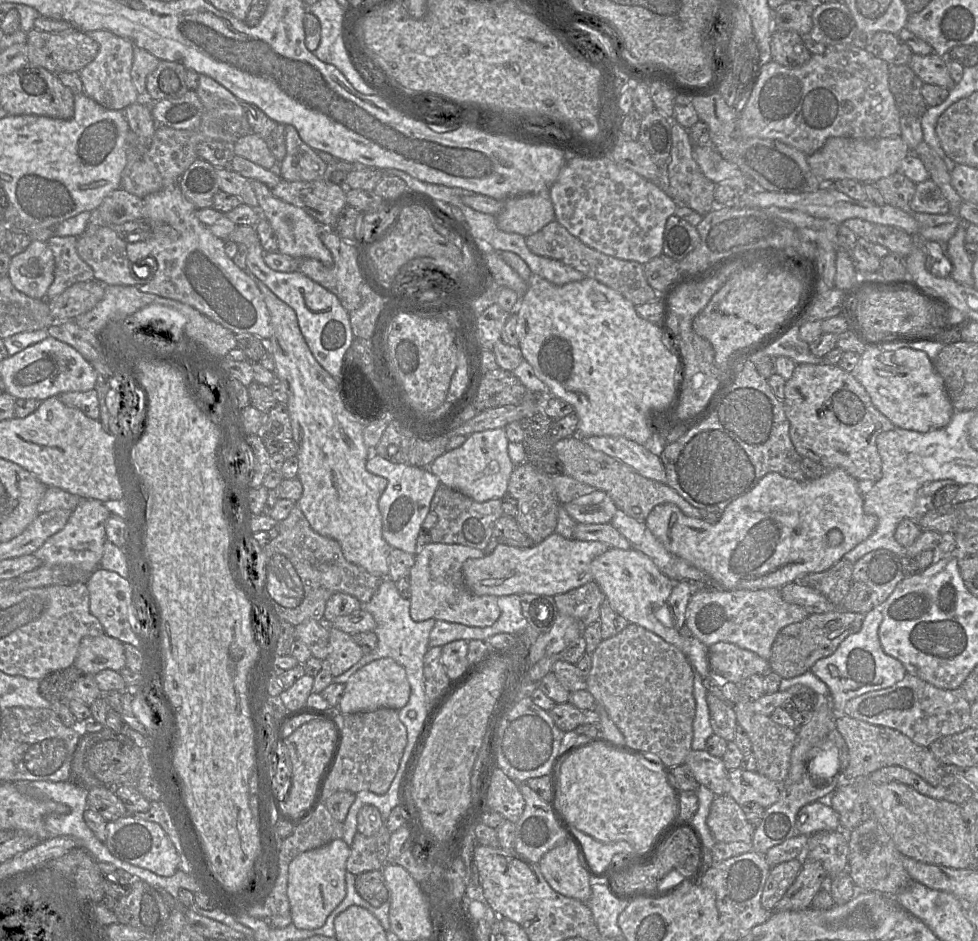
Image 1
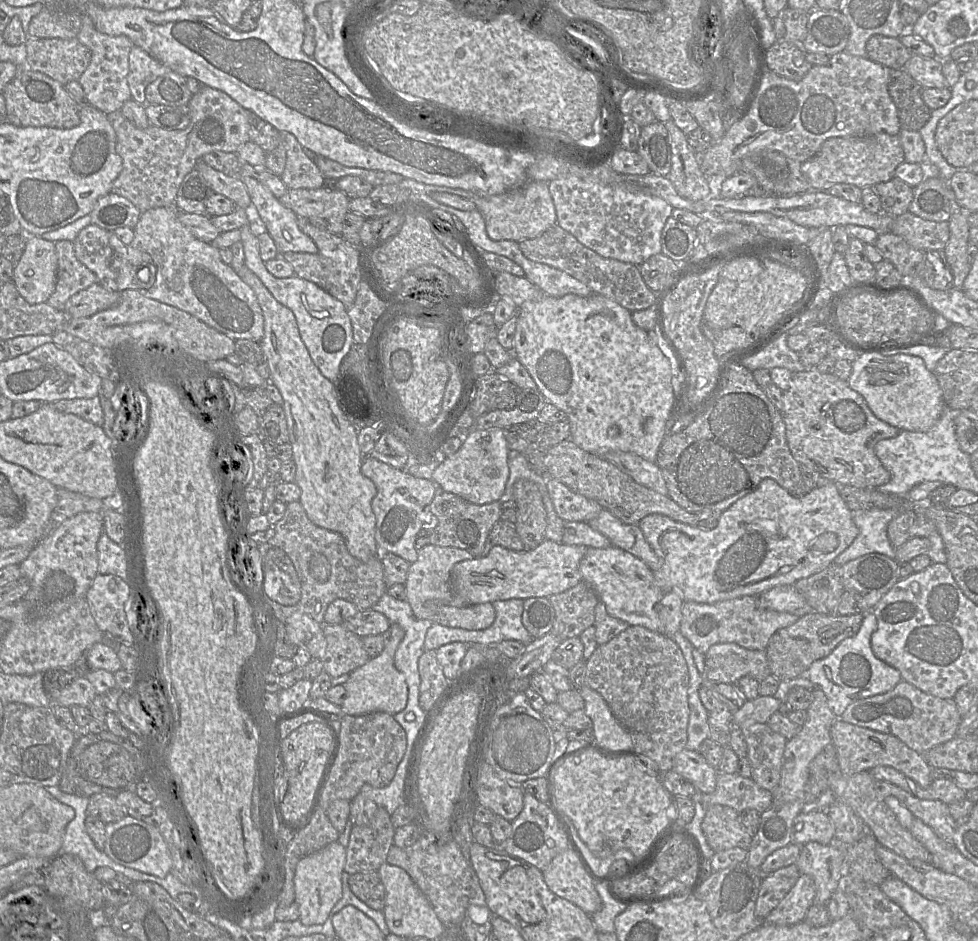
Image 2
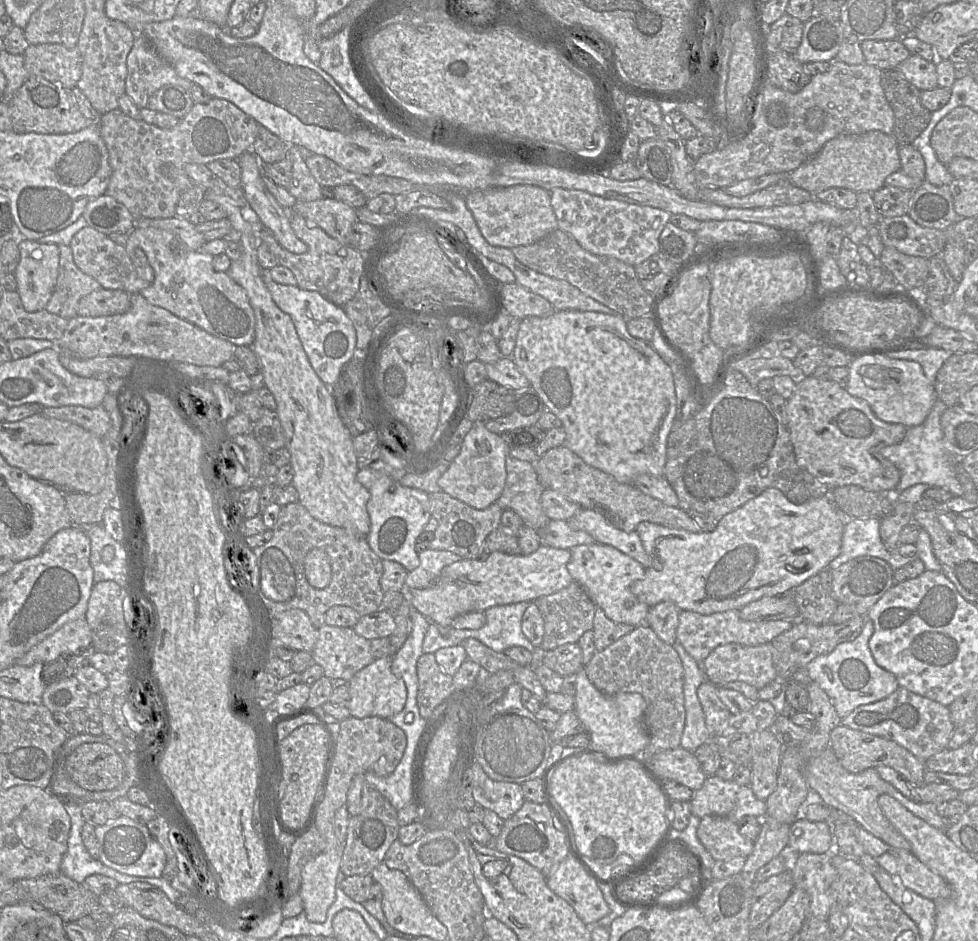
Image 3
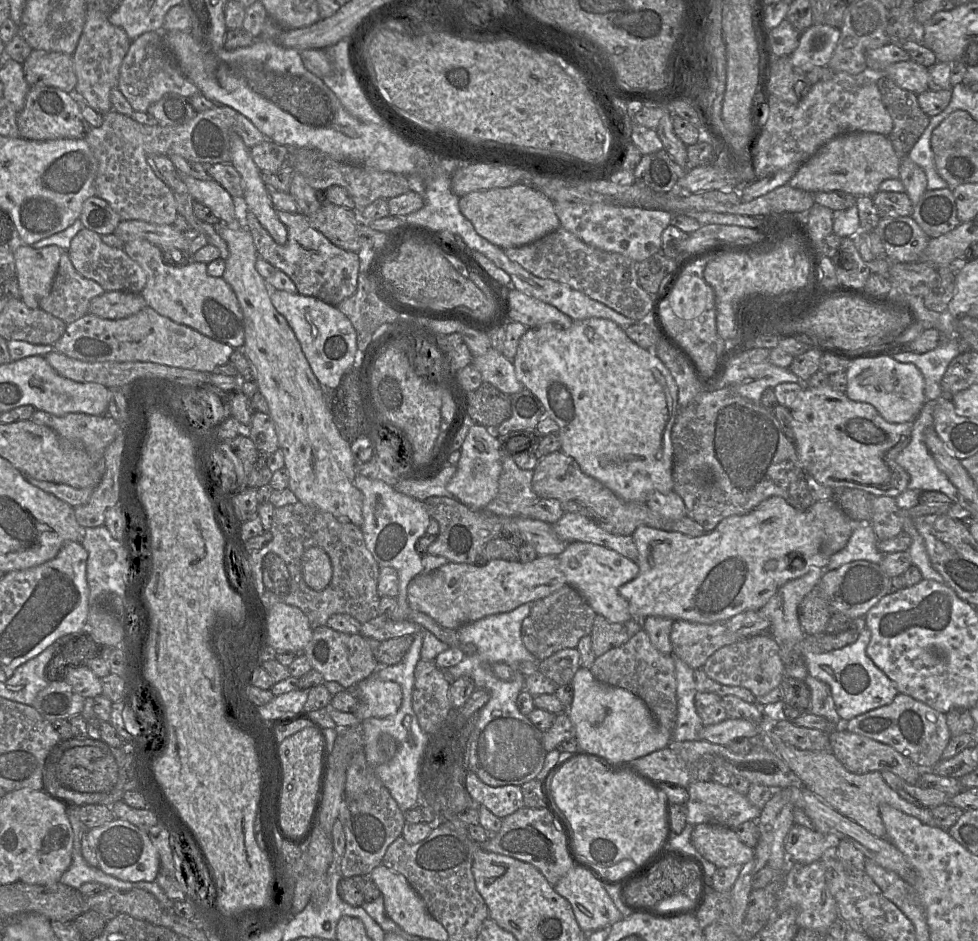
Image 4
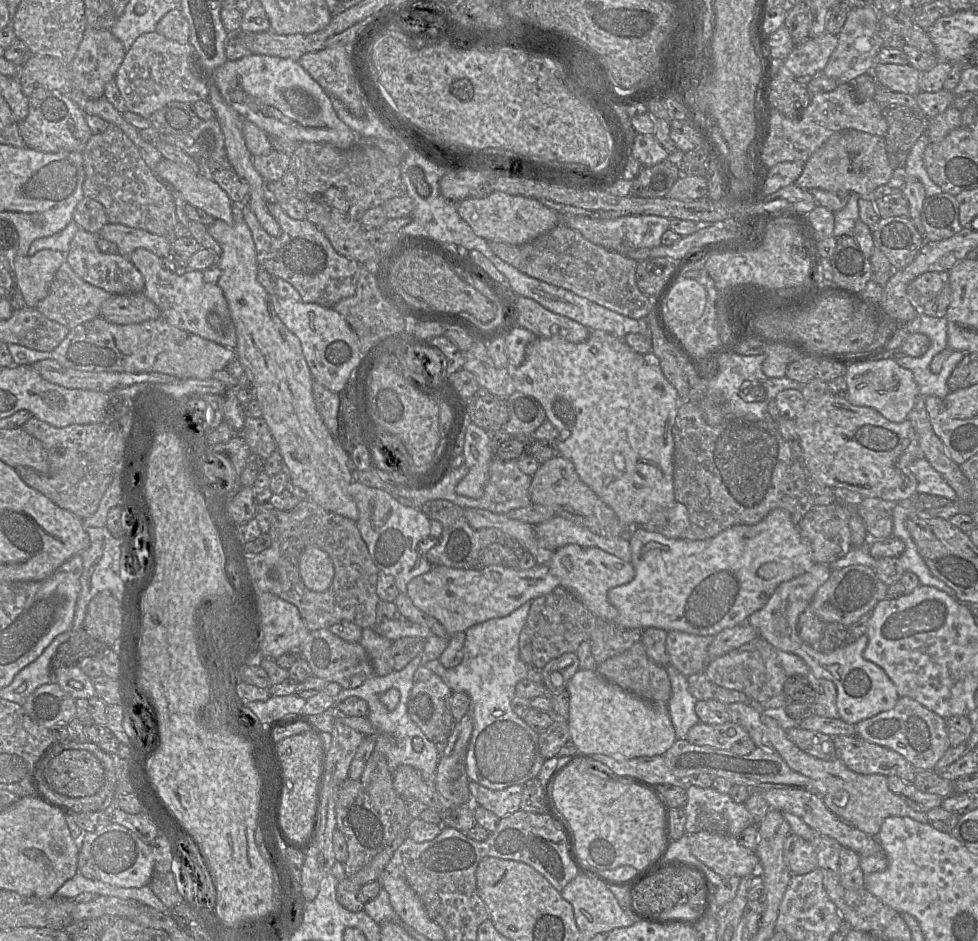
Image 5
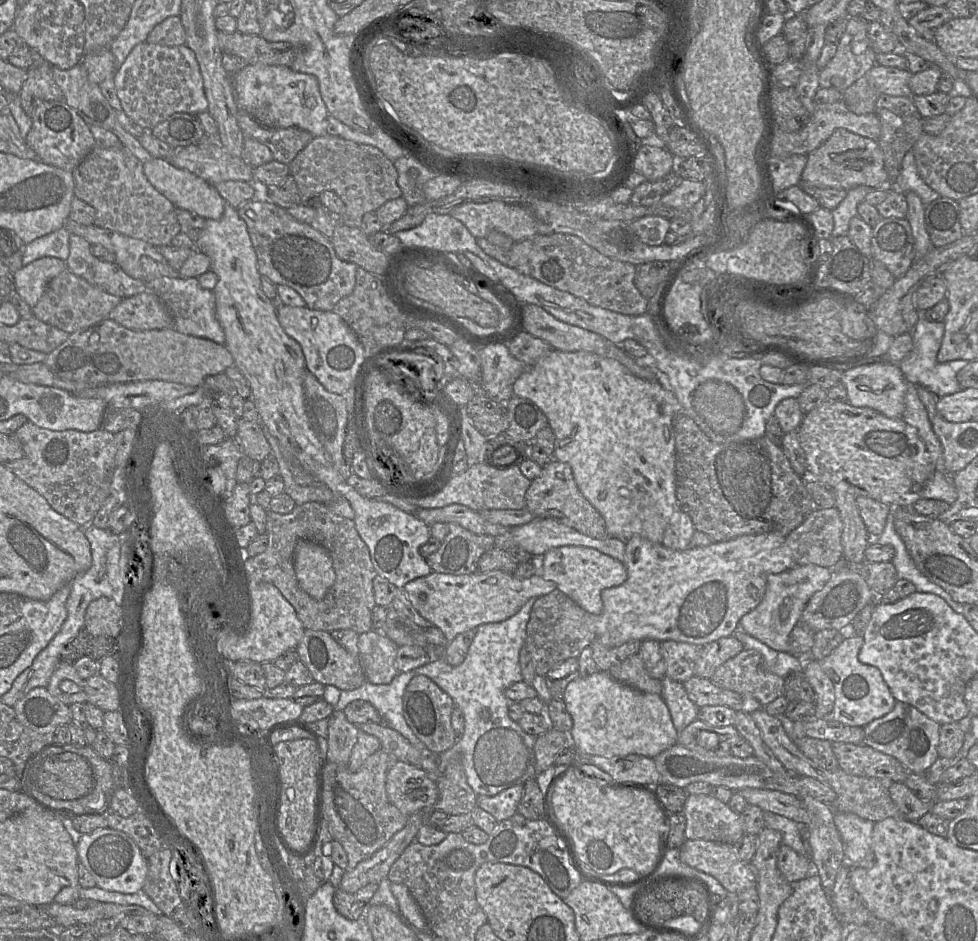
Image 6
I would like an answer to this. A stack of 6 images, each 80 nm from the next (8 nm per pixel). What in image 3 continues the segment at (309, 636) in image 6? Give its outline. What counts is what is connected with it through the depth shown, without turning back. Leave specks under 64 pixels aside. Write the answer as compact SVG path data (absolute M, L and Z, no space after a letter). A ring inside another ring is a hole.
M325 624L318 629L318 638L311 652L313 662L323 668L327 678L340 678L349 682L355 673L375 660L370 650L370 641L356 634L353 628Z

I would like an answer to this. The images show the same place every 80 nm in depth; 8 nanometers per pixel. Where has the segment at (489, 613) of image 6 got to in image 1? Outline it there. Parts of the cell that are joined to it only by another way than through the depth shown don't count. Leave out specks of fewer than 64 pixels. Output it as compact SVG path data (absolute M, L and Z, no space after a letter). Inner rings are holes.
M552 533L529 548L499 544L490 555L466 560L462 565L462 573L467 588L477 596L500 597L527 593L554 597L593 581L591 563L608 549L602 542L567 540Z

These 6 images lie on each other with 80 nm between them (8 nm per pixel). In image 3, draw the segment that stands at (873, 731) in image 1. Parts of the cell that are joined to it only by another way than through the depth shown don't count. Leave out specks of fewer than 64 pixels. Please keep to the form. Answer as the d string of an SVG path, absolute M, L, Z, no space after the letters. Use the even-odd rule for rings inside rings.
M840 723L830 733L830 748L840 764L850 773L887 766L902 775L909 783L916 786L924 785L925 762L892 740L854 730Z

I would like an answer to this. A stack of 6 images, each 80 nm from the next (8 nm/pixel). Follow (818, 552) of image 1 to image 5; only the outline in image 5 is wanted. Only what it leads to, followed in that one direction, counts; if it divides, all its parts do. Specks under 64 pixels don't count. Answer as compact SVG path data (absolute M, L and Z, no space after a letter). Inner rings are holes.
M772 510L755 525L734 525L706 540L671 539L662 534L636 527L630 533L631 564L635 577L627 584L608 591L608 601L618 612L613 621L626 629L654 627L667 632L680 631L699 636L715 636L723 629L746 622L748 616L761 609L783 582L801 576L815 564L810 544L803 538L789 511ZM767 562L777 562L779 574L771 579L761 578L757 571Z

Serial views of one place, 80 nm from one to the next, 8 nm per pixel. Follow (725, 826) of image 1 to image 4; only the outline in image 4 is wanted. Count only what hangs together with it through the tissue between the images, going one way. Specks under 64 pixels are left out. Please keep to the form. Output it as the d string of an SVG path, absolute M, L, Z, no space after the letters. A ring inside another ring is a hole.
M696 825L691 842L698 853L717 868L744 866L754 856L754 849L745 845L734 829L719 825Z

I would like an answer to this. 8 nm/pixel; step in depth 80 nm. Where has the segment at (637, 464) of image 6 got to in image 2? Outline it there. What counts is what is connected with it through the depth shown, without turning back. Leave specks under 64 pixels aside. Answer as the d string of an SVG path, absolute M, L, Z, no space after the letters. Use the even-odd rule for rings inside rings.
M593 293L586 297L575 294L567 294L562 297L545 295L541 299L525 301L518 308L517 315L518 321L514 333L514 348L511 353L528 370L537 385L537 389L546 401L566 413L571 426L570 439L584 451L596 455L602 456L608 451L633 452L645 460L656 462L660 445L665 438L666 422L670 415L673 415L675 408L672 365L657 346L649 332L634 324L631 312L615 301L601 294Z

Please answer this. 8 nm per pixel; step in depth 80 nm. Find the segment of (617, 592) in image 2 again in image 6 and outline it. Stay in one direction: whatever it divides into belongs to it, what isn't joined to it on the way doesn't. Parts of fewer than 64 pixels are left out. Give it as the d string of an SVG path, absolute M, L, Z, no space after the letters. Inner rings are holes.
M583 546L552 548L537 560L539 573L544 579L553 581L561 592L585 611L594 615L599 615L603 610L602 591L623 584L628 577L623 562L596 549Z

